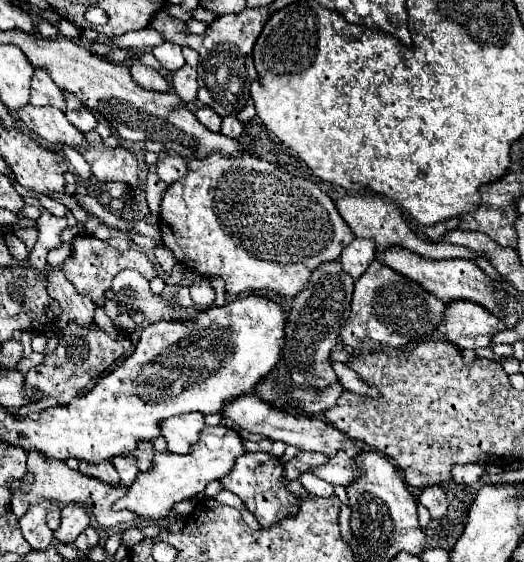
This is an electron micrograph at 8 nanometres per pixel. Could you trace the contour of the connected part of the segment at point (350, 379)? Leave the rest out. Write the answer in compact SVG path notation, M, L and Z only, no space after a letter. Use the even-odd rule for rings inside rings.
M331 360L331 364L333 364L333 370L335 370L337 378L341 380L343 388L347 388L351 392L357 392L357 394L367 394L367 396L375 396L377 394L375 388L371 388L369 384L365 386L363 380L359 376L355 376L355 372L351 368L347 368L343 362L333 362Z

